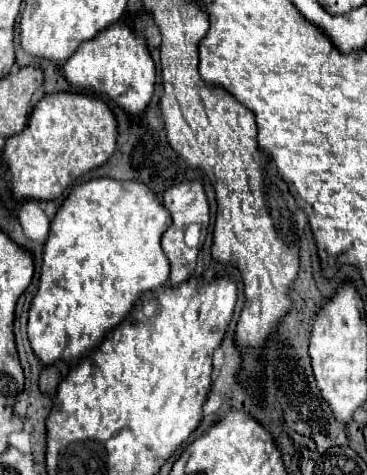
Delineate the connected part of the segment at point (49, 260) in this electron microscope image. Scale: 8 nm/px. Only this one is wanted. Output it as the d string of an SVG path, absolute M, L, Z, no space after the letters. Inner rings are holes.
M97 178L97 180L89 180L89 182L81 182L77 184L69 196L63 200L61 208L57 210L53 222L51 222L51 230L49 230L49 238L45 242L45 252L43 252L43 266L41 266L41 282L39 282L39 292L33 298L31 310L29 310L29 342L35 350L35 354L39 356L39 360L43 364L53 364L55 360L63 358L63 360L79 360L83 356L87 356L103 338L109 330L113 330L117 324L121 324L121 320L125 320L125 316L133 310L135 302L141 298L141 294L145 290L153 290L159 288L167 282L169 278L169 260L161 250L161 236L163 232L171 226L171 214L169 210L165 210L163 202L141 182L119 182L113 178Z

